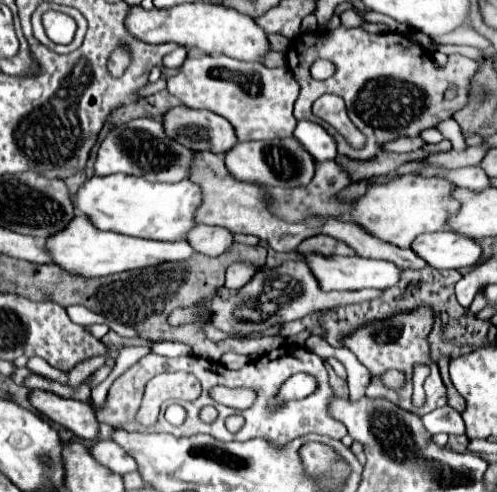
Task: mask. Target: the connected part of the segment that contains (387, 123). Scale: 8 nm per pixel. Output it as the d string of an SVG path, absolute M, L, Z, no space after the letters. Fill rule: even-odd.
M340 25L334 31L302 33L292 39L288 51L288 65L294 73L294 79L300 85L300 95L294 105L294 117L297 120L308 119L321 124L336 141L338 153L350 159L366 161L376 157L382 151L382 145L394 141L398 137L416 137L424 129L438 127L440 121L450 119L456 111L468 105L472 77L478 73L478 63L464 55L450 55L446 65L438 65L428 51L410 43L400 33L382 33L370 35L364 29L346 29ZM316 59L328 59L336 65L336 73L324 81L316 81L310 75L310 67ZM456 83L458 95L452 101L444 101L444 85ZM336 93L346 101L348 117L352 123L366 133L366 149L354 151L348 143L338 135L335 128L328 125L316 115L312 115L312 103L324 95Z

